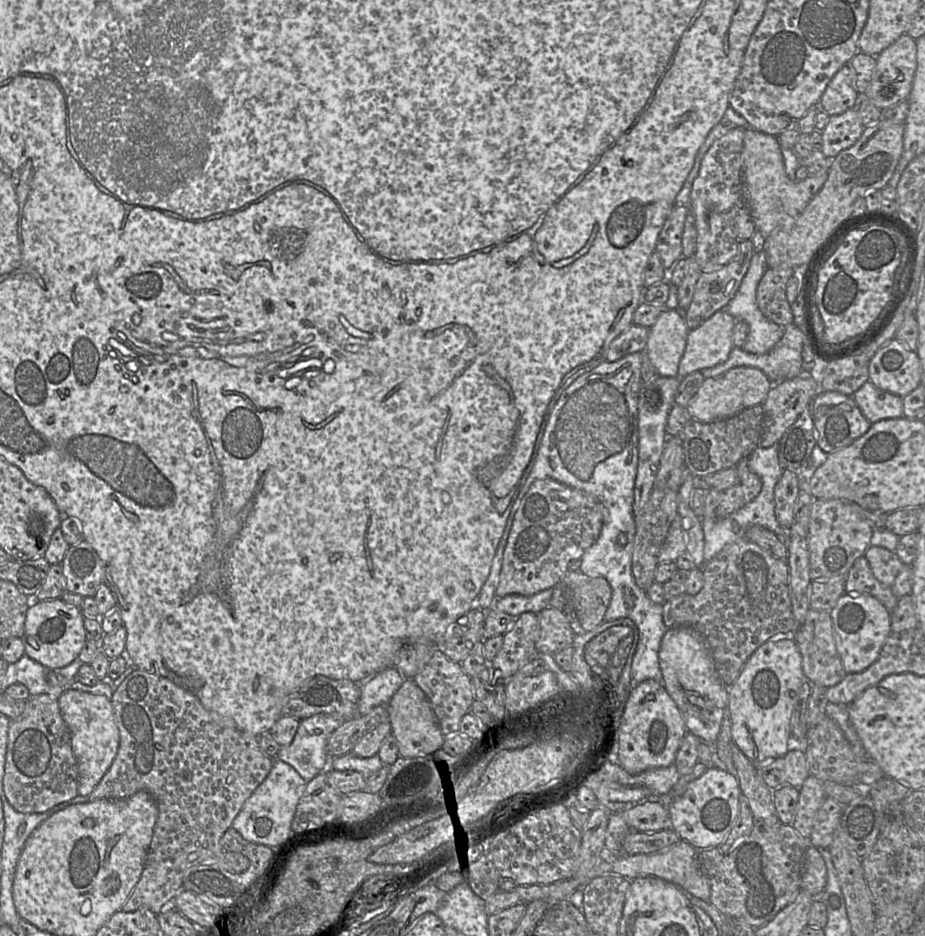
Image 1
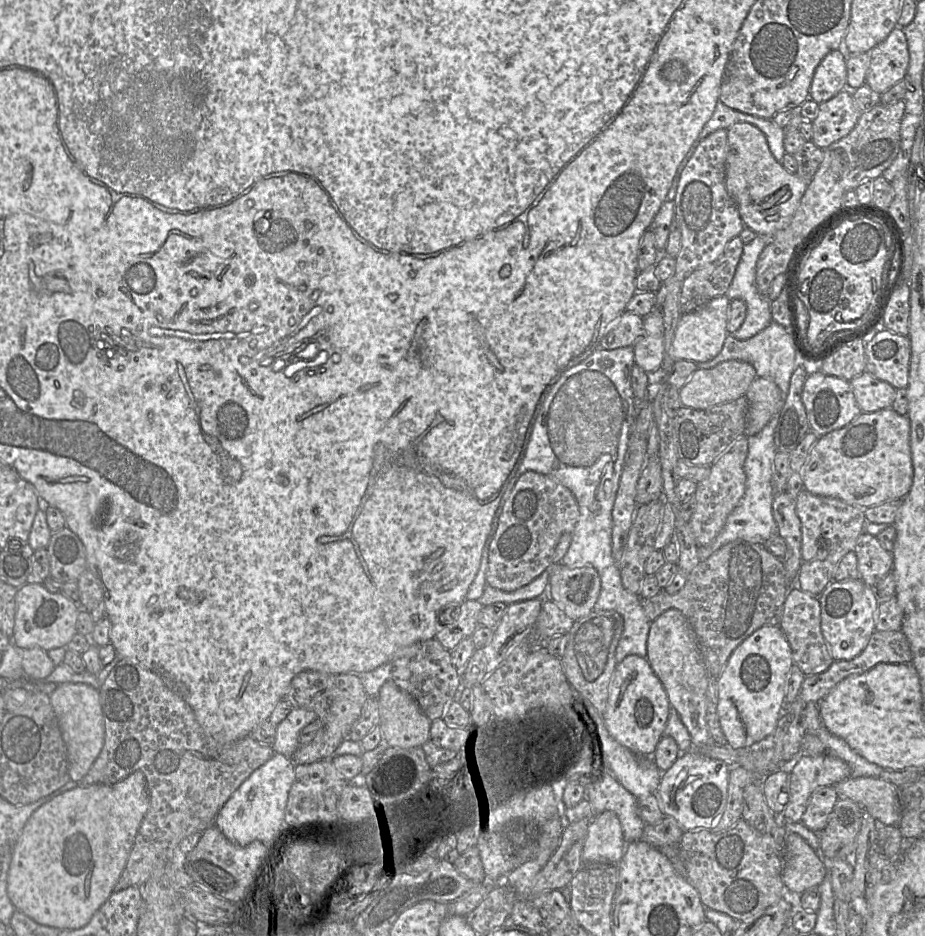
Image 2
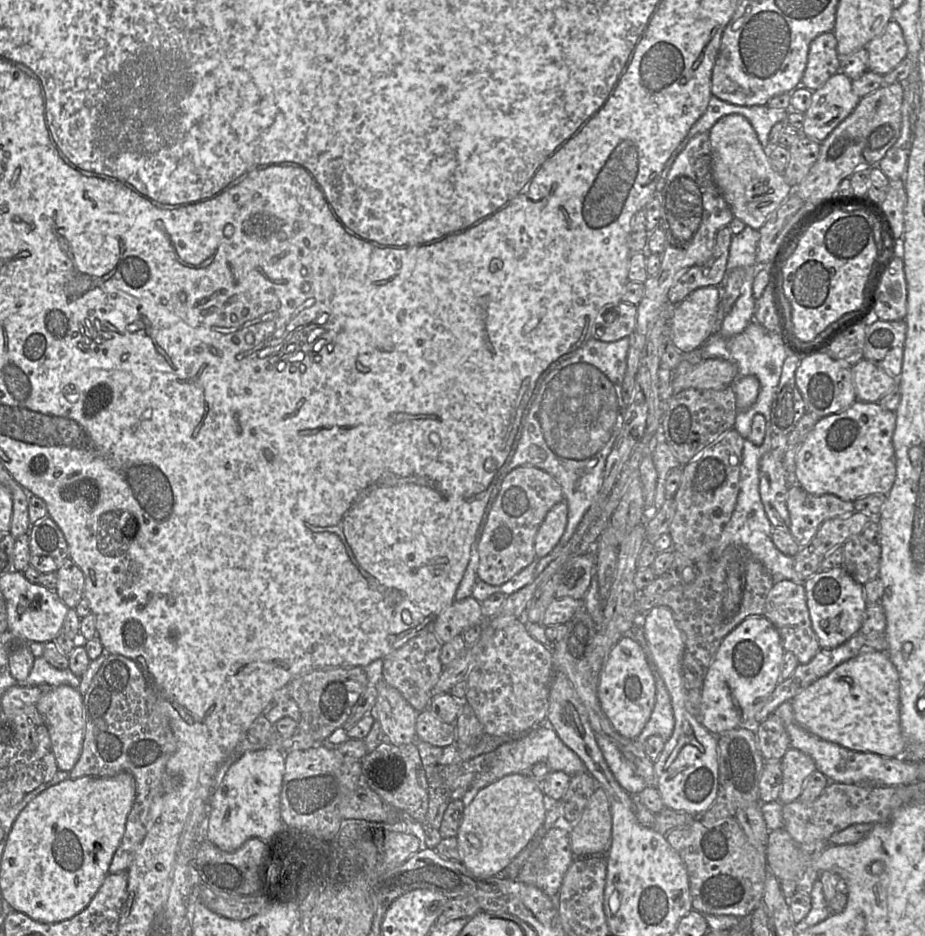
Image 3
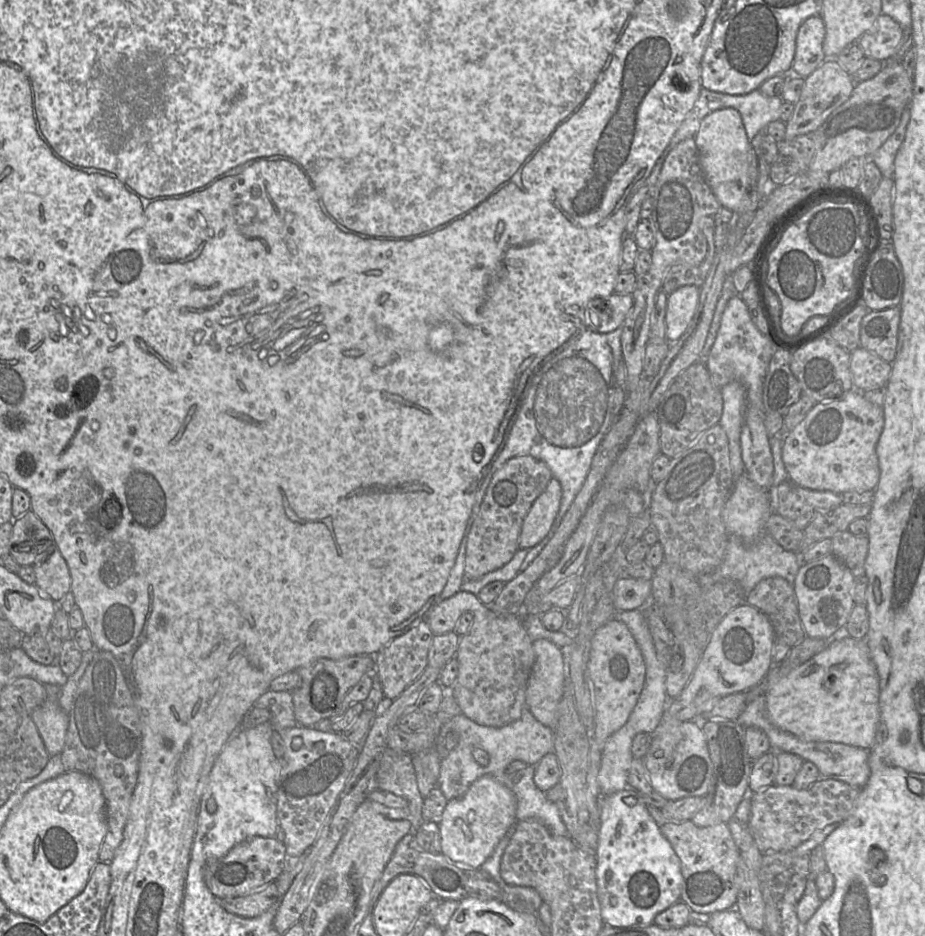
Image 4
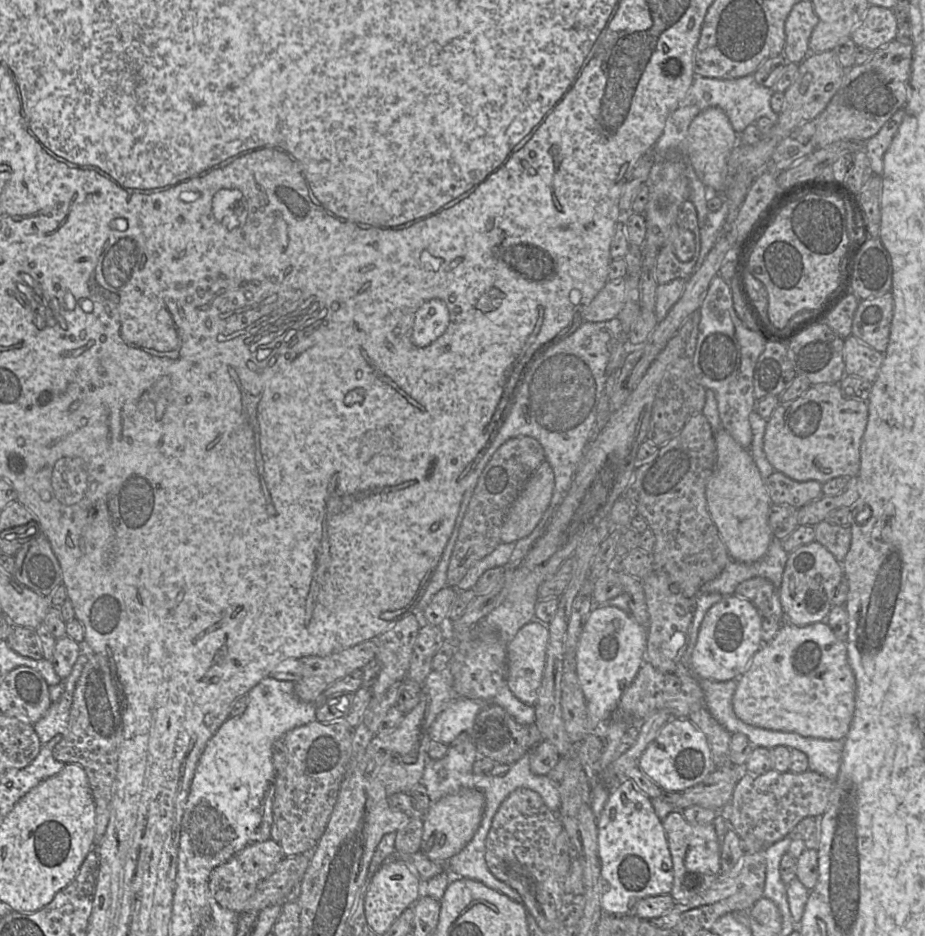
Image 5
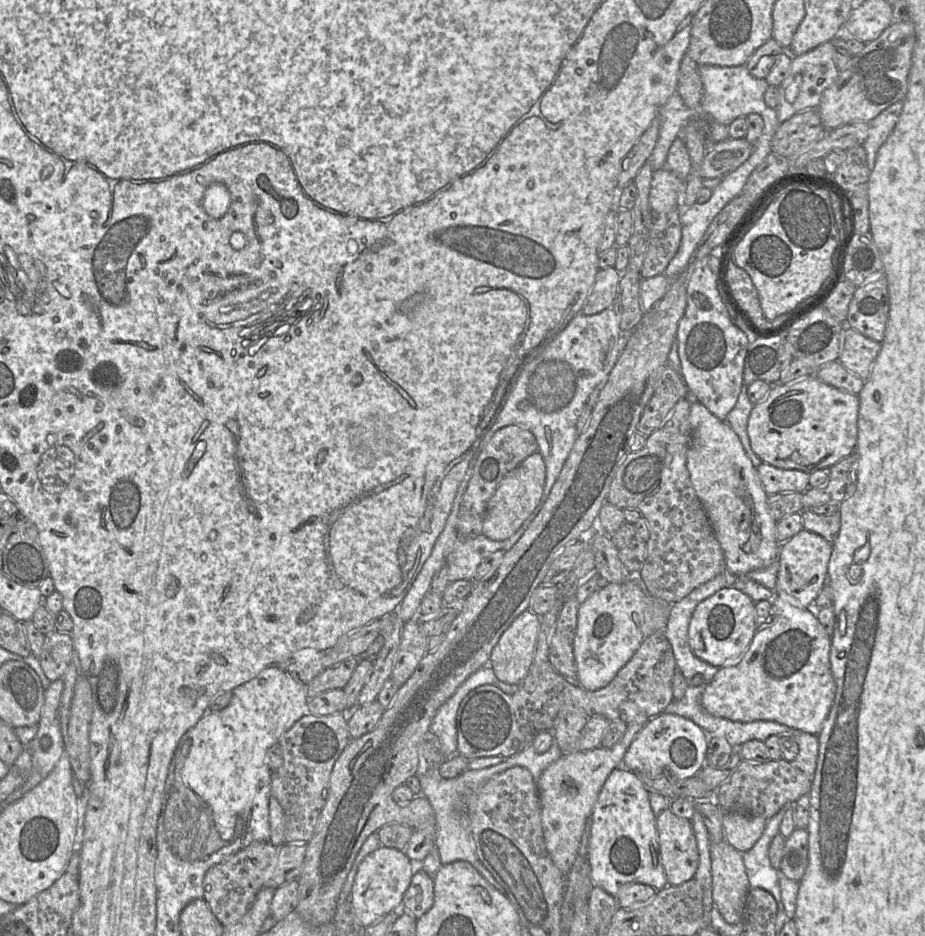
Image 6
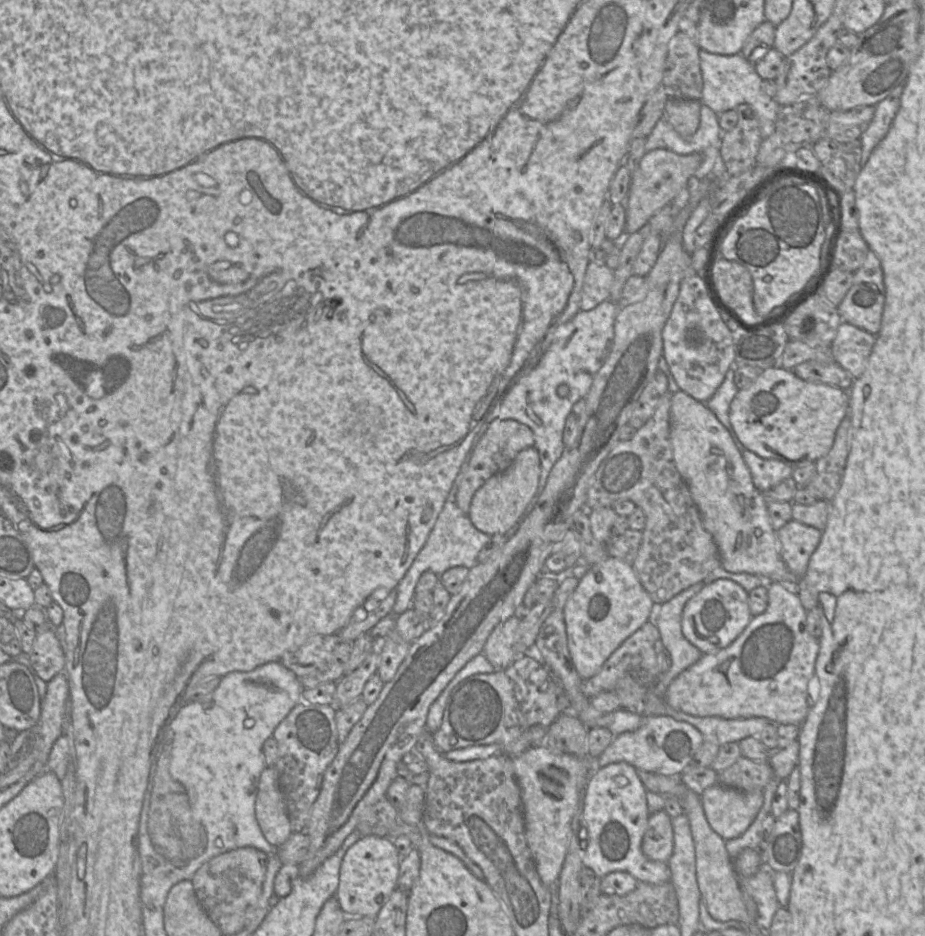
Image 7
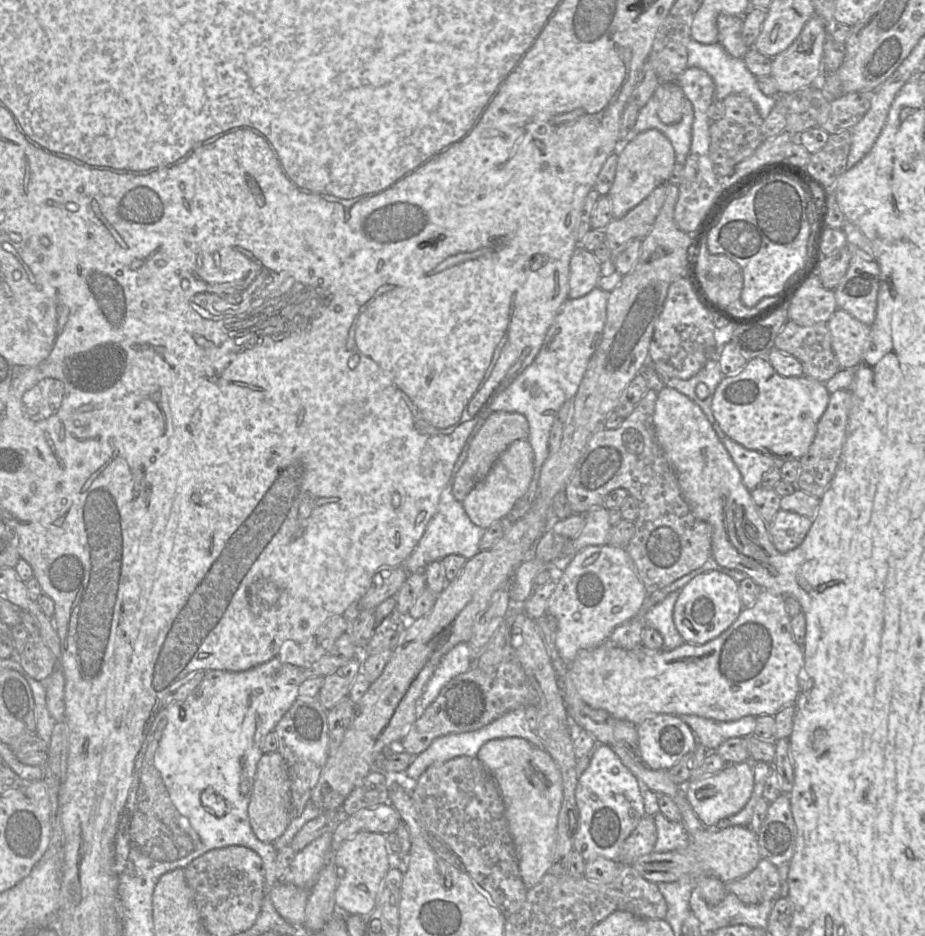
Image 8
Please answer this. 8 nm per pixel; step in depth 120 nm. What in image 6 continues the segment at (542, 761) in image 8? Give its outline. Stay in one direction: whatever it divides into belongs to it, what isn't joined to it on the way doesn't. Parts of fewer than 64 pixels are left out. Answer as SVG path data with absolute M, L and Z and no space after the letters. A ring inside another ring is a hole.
M638 716L626 723L623 738L610 748L562 754L546 767L535 781L541 803L541 822L546 849L557 868L565 875L575 861L583 824L593 809L609 774L622 766L623 757L636 735L653 717Z

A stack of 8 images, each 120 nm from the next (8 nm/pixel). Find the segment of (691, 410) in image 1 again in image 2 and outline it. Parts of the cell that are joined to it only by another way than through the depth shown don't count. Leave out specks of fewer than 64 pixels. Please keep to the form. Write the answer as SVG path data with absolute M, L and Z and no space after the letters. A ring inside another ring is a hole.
M740 360L725 361L710 369L697 369L690 381L679 390L680 399L683 406L700 410L707 409L745 396L751 383L757 377L752 364Z

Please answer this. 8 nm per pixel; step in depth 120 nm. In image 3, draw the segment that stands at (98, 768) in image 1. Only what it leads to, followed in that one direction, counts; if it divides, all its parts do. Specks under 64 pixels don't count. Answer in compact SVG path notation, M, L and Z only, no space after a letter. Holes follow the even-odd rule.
M59 685L42 693L37 709L43 717L51 739L59 770L70 772L77 763L83 746L85 720L83 715L83 695L78 688Z

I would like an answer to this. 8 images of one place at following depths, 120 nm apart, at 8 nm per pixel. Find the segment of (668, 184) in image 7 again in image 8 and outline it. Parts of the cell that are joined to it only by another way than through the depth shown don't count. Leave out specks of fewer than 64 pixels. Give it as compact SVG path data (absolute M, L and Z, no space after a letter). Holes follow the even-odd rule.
M657 129L630 135L617 152L616 174L608 196L612 203L613 217L621 218L649 196L657 186L669 183L676 155L670 140Z

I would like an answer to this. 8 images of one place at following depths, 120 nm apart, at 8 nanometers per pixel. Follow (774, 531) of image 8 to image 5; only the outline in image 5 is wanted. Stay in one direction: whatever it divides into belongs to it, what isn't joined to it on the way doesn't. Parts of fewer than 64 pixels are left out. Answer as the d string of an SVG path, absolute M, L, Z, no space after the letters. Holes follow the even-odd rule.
M818 541L800 546L789 553L779 588L786 620L797 626L825 622L834 606L835 590L843 579L842 564Z

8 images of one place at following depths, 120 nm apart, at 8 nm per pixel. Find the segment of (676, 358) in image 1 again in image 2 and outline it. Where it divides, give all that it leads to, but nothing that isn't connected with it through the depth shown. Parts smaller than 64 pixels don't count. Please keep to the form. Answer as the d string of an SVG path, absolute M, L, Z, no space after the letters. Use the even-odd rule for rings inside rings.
M656 308L643 319L642 335L633 345L635 364L650 375L657 375L662 370L666 354L661 309Z

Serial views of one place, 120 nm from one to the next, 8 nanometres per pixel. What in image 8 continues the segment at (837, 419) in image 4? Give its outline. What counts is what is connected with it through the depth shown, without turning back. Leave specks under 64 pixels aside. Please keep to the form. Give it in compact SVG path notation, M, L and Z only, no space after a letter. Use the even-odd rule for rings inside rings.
M754 358L740 374L723 377L713 396L712 412L729 438L783 463L800 460L808 452L829 399L825 383L806 376L781 376L768 359Z

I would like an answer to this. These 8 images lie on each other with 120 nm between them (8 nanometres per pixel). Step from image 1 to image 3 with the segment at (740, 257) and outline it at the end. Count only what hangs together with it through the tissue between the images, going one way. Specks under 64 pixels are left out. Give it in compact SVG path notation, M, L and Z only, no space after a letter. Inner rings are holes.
M728 227L718 230L710 259L703 264L689 267L679 274L668 293L668 301L672 305L681 303L698 288L721 286L727 272L732 237L733 234Z

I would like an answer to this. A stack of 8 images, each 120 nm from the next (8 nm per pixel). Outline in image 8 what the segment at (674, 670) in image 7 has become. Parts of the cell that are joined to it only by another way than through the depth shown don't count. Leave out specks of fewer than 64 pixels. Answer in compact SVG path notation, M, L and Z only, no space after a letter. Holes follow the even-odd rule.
M680 591L669 593L645 614L646 625L657 630L663 639L663 649L673 650L685 643L673 621L673 609Z

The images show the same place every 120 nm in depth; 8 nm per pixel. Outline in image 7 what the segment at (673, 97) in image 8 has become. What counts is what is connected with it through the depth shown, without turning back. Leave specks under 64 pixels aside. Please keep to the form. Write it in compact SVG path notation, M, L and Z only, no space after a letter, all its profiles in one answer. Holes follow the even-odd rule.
M669 98L663 117L682 137L690 137L699 128L701 105L701 101Z

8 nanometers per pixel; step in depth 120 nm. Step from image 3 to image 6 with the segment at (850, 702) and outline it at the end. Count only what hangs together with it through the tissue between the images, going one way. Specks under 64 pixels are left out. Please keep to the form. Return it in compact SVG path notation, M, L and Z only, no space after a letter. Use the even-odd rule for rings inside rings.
M775 594L766 622L758 627L749 647L734 664L718 668L702 693L701 705L709 714L732 721L769 720L818 735L835 697L830 650L831 636L820 625L815 609L800 607Z

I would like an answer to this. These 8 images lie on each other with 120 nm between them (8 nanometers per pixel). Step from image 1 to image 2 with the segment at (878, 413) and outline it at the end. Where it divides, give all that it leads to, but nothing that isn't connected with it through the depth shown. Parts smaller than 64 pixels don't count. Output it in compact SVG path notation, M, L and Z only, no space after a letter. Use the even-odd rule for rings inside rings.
M865 371L855 377L851 387L861 410L866 413L891 408L896 397L896 388Z

